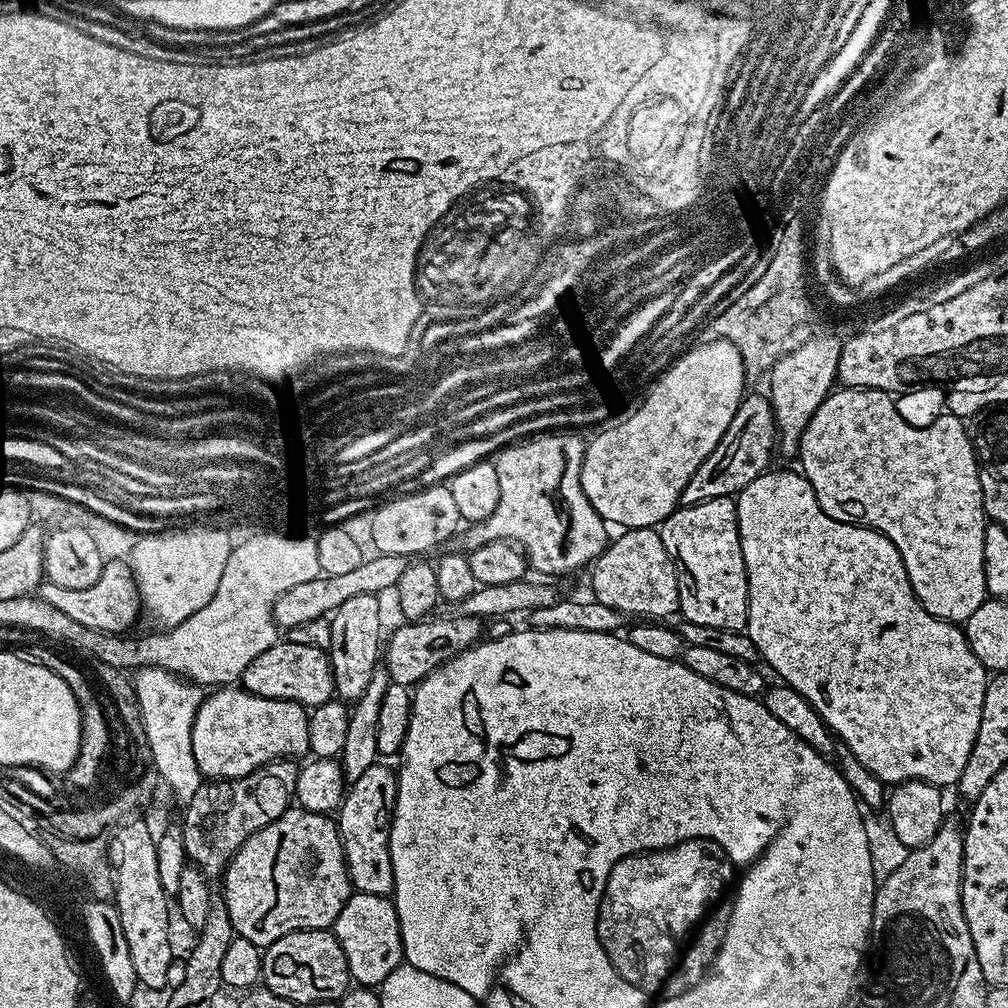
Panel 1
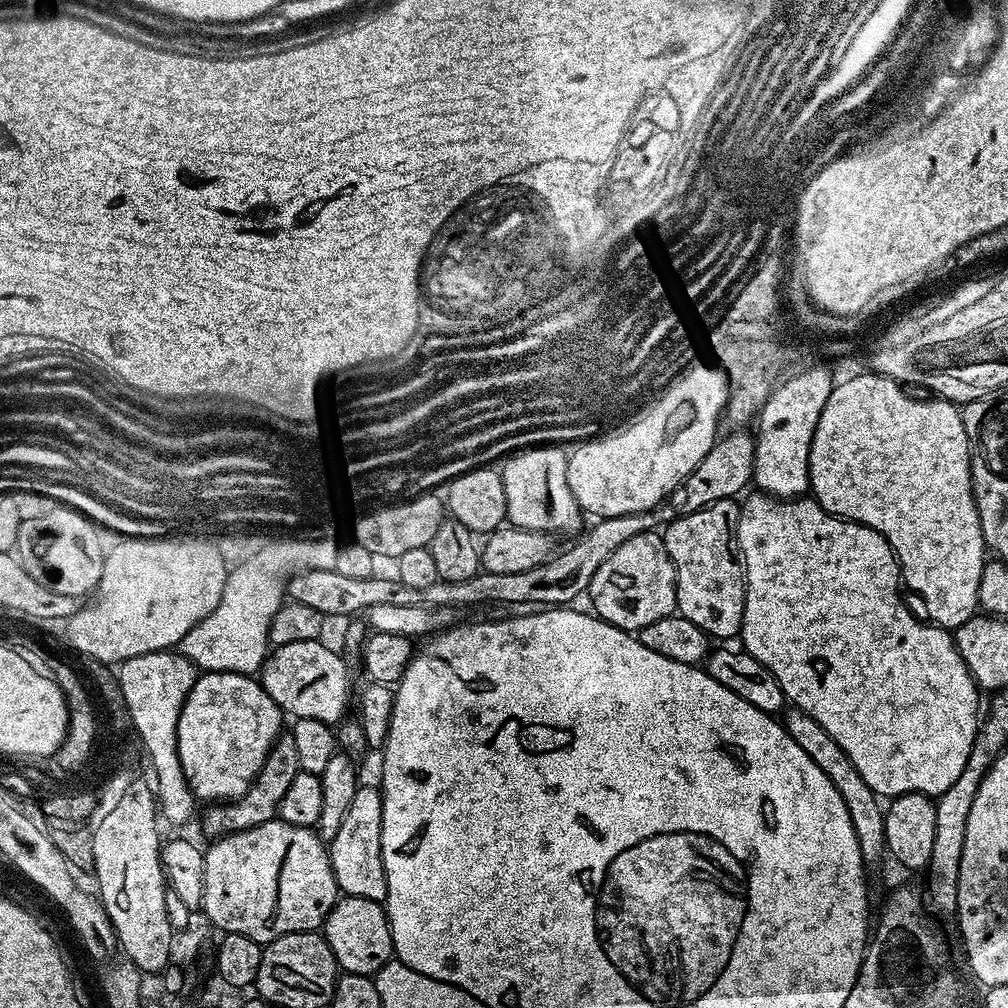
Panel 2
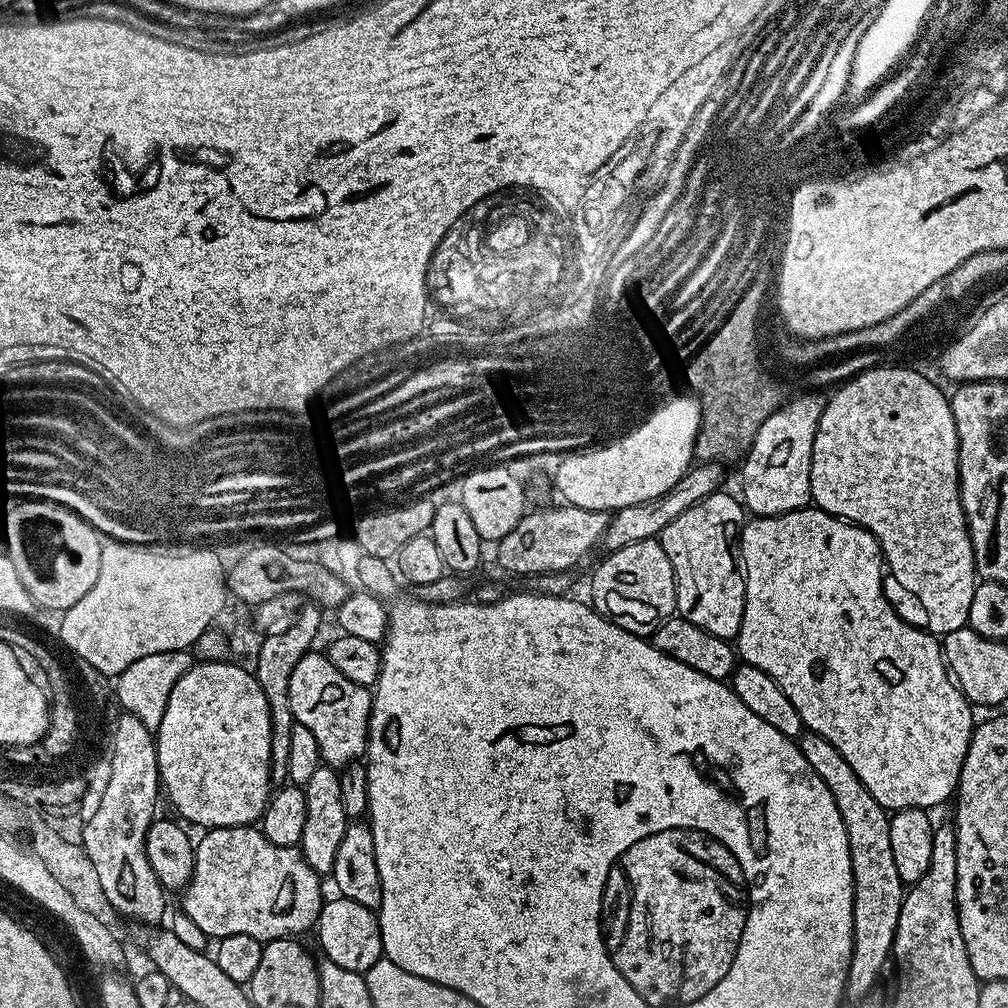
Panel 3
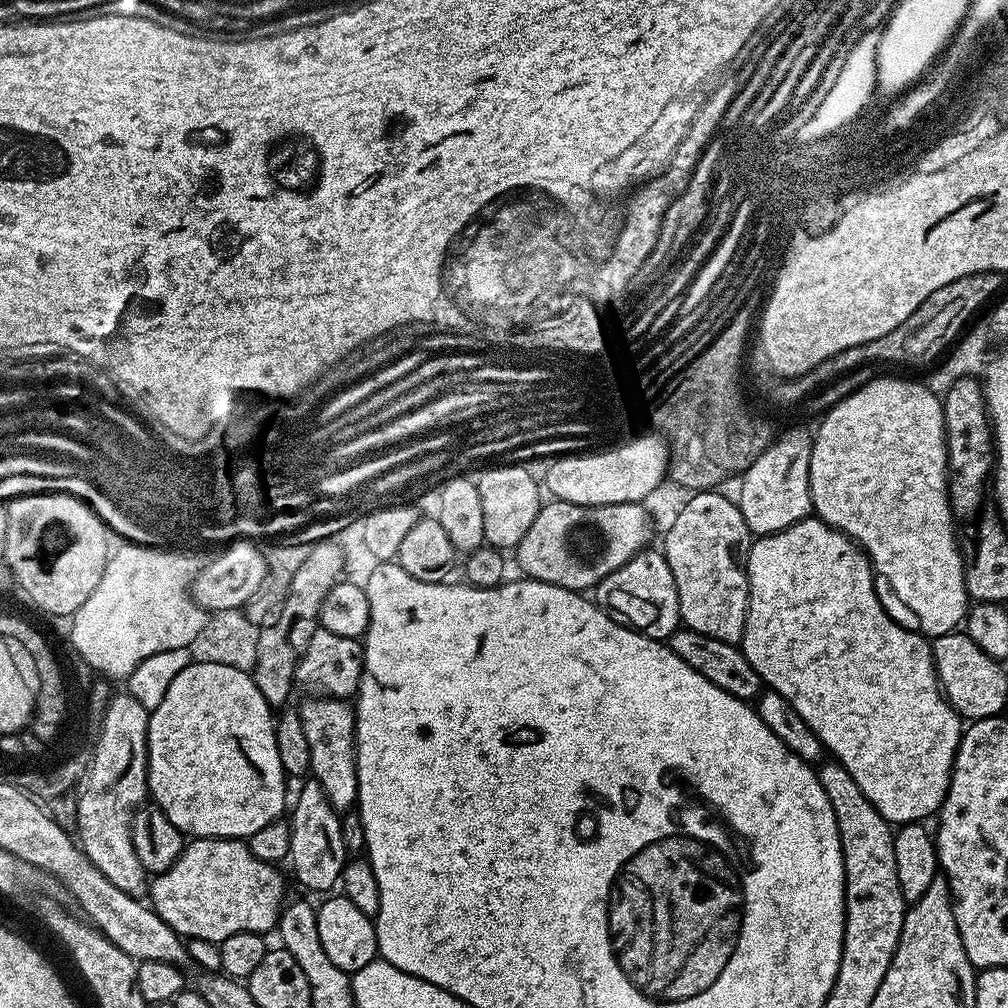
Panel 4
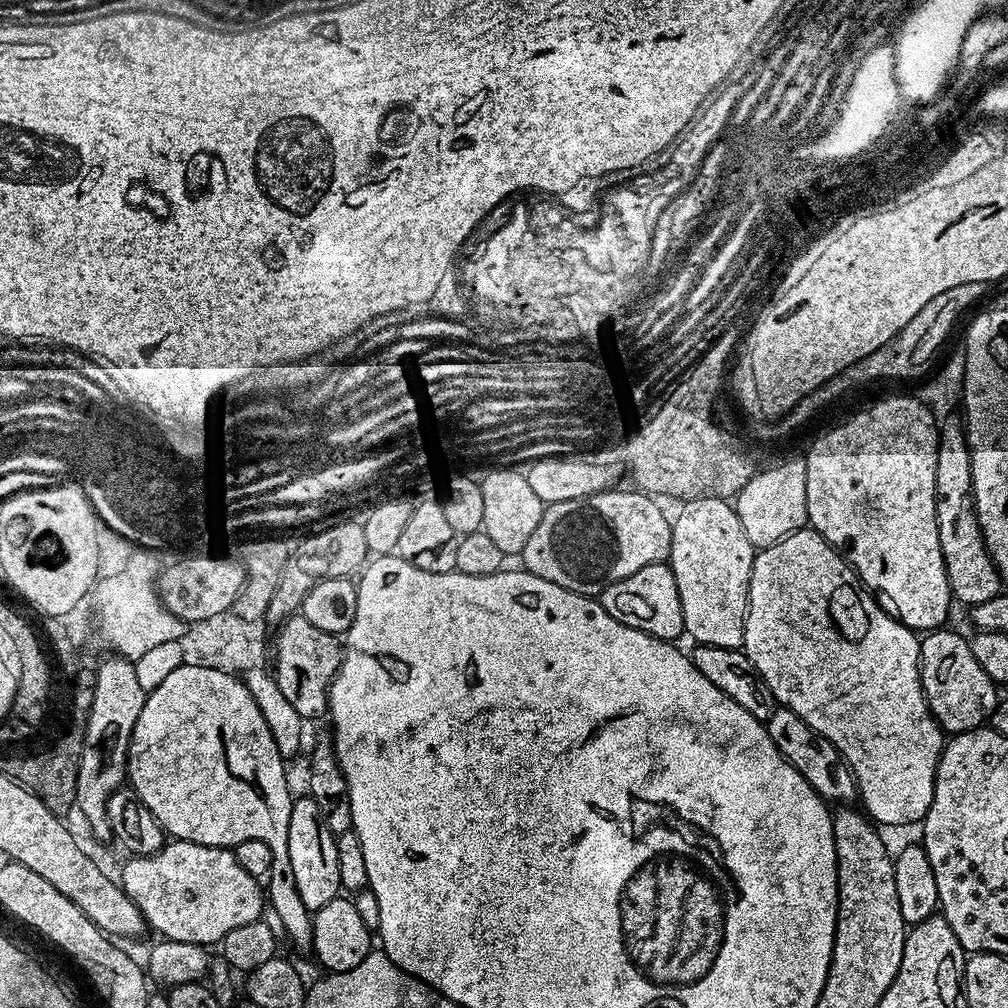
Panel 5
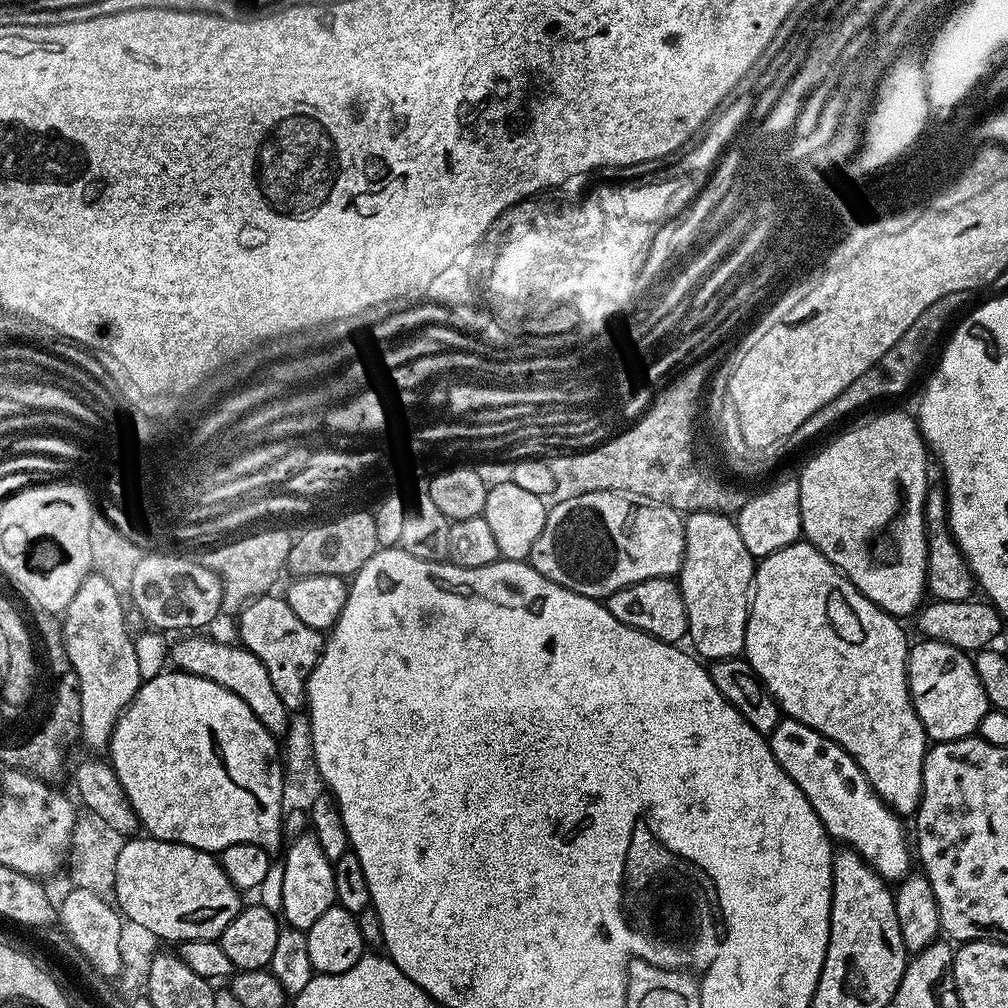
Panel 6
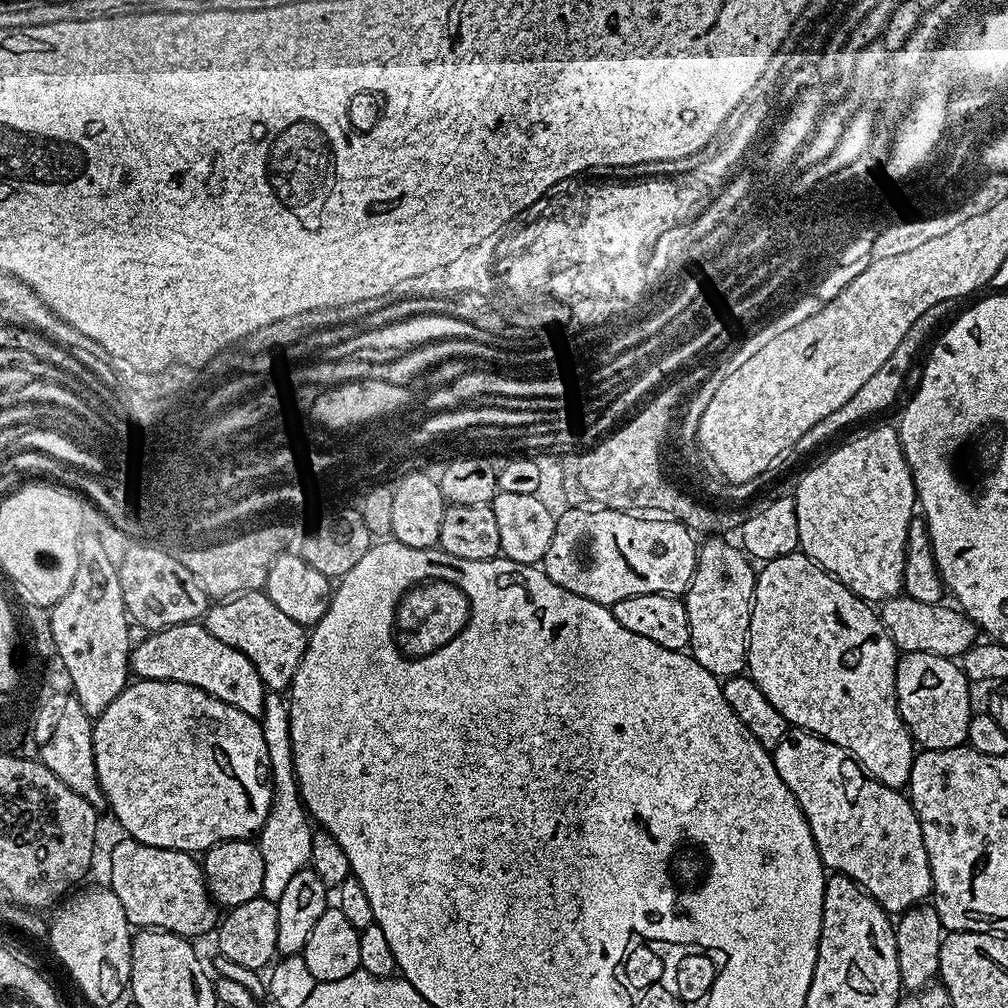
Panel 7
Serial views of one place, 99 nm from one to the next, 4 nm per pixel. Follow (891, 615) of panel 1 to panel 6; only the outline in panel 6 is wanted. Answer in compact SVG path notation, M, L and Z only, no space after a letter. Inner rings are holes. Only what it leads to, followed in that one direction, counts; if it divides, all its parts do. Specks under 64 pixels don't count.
M801 538L782 550L774 550L774 554L763 557L755 565L742 656L758 674L761 682L767 686L768 693L776 699L777 704L780 705L780 711L785 717L818 730L823 736L830 738L838 746L842 746L842 750L846 750L852 755L854 762L863 770L864 777L868 779L872 789L884 799L885 804L901 817L908 818L920 807L922 766L924 765L924 753L928 751L930 741L924 733L924 727L914 710L912 699L908 693L908 649L910 639L908 640L907 634L900 629L900 624L901 621L897 617L891 616L889 612L882 611L874 602L870 602L870 598L863 596L848 581L848 577L840 569L835 568L814 545Z

